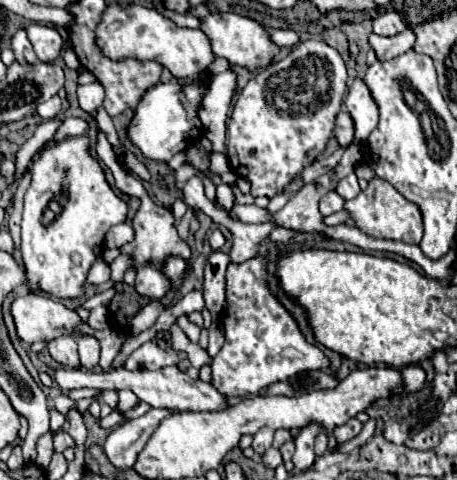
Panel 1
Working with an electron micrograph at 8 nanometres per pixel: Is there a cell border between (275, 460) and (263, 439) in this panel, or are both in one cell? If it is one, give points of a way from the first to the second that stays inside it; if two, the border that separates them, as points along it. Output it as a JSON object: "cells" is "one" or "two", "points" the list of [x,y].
{"cells":"two","points":[[257,458],[261,457],[261,455],[264,454],[266,450],[268,450],[268,448],[273,447]]}

